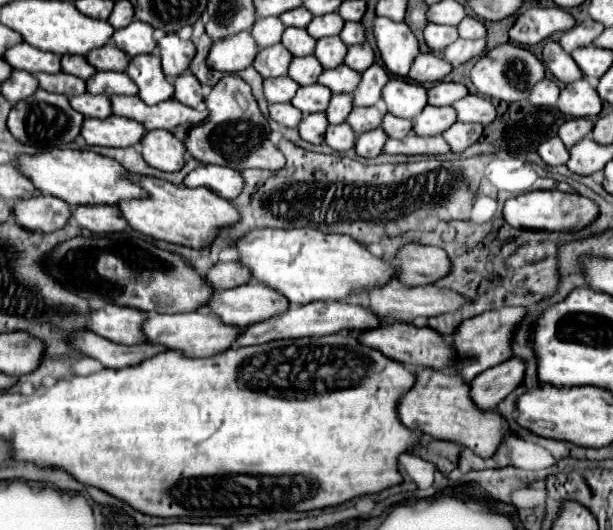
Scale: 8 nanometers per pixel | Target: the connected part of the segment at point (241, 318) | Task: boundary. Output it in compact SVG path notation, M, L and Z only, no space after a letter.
M246 283L228 291L216 291L212 301L200 311L220 315L226 323L250 327L282 315L288 309L288 299L264 283Z

